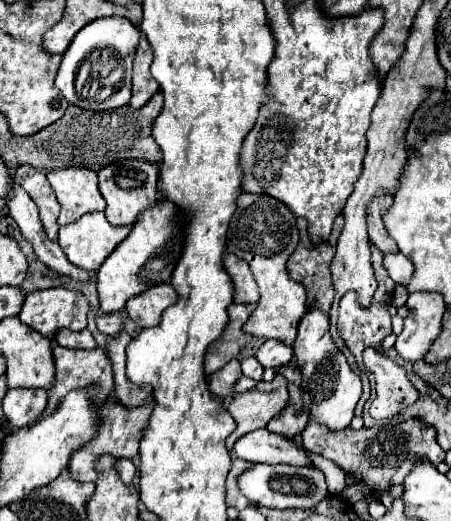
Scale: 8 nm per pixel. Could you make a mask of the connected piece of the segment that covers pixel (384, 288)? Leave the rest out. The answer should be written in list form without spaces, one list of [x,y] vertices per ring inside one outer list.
[[[371,255],[371,263],[373,263],[373,271],[375,271],[375,277],[377,277],[377,291],[371,299],[371,305],[367,309],[361,309],[358,304],[357,295],[354,291],[347,292],[339,302],[339,316],[337,321],[337,328],[341,330],[341,337],[345,339],[345,343],[349,345],[353,357],[355,357],[356,363],[361,371],[365,371],[368,375],[370,386],[371,386],[371,397],[365,404],[362,417],[364,419],[364,427],[371,428],[374,426],[382,425],[382,422],[375,422],[375,420],[369,414],[369,407],[371,401],[375,398],[375,380],[371,373],[368,373],[367,368],[363,363],[363,349],[373,345],[373,347],[379,347],[379,343],[391,333],[391,315],[389,315],[389,305],[391,305],[391,299],[393,299],[393,287],[395,283],[391,281],[391,277],[385,273],[385,267],[381,265],[383,261],[383,255]]]

